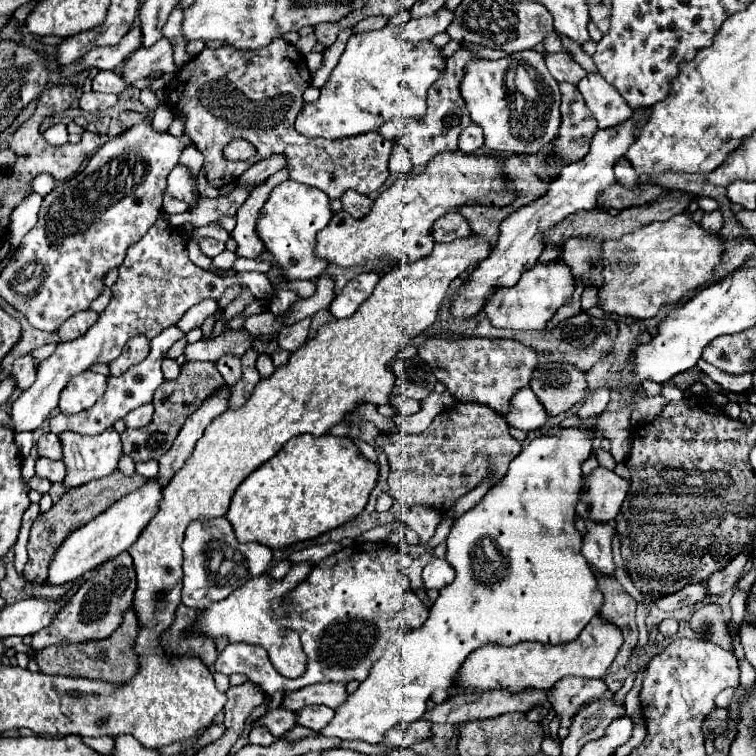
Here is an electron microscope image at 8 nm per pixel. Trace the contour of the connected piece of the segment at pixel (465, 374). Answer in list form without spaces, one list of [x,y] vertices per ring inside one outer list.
[[[439,336],[427,338],[419,346],[419,358],[431,366],[437,380],[447,386],[447,390],[455,396],[455,400],[477,402],[477,404],[489,406],[491,410],[499,412],[501,416],[505,416],[509,412],[511,398],[521,388],[529,388],[531,374],[537,366],[537,360],[539,360],[537,350],[521,344],[519,340],[497,340],[497,338],[455,338],[453,340],[453,338],[439,338]]]

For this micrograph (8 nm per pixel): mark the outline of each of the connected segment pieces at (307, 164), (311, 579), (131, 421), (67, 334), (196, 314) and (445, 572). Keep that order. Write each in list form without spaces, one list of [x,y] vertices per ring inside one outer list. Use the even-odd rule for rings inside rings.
[[[283,38],[273,40],[267,48],[261,48],[259,52],[239,52],[231,46],[221,46],[217,50],[205,48],[201,54],[197,54],[193,60],[189,60],[175,76],[173,80],[165,86],[167,94],[167,108],[185,118],[185,134],[191,138],[191,142],[197,146],[197,150],[205,156],[205,178],[209,186],[213,188],[223,188],[227,184],[233,184],[253,162],[267,158],[275,152],[285,154],[287,168],[291,170],[291,180],[309,184],[315,188],[321,188],[329,198],[339,198],[345,190],[357,190],[361,194],[369,194],[387,180],[389,168],[387,160],[393,148],[391,140],[381,138],[377,132],[367,132],[359,136],[349,136],[349,138],[339,138],[339,140],[327,140],[327,138],[305,138],[299,132],[295,132],[293,124],[303,108],[303,90],[311,84],[311,72],[307,68],[305,56],[289,42]],[[231,140],[249,140],[257,154],[249,160],[227,160],[223,154],[223,148]]]
[[[361,542],[349,548],[341,548],[339,552],[319,560],[313,566],[313,572],[295,588],[295,594],[289,596],[289,608],[285,614],[285,622],[293,626],[301,636],[303,652],[307,654],[307,670],[303,676],[291,680],[281,676],[275,666],[271,664],[267,652],[261,646],[253,644],[229,644],[217,658],[215,670],[231,676],[231,674],[245,674],[255,686],[259,686],[267,696],[281,692],[287,696],[289,692],[301,690],[311,684],[319,682],[341,682],[347,684],[351,680],[365,680],[369,676],[371,666],[383,654],[385,644],[389,638],[385,632],[395,628],[421,628],[423,622],[429,618],[429,608],[409,586],[405,570],[409,568],[409,556],[389,542]]]
[[[153,402],[131,410],[123,420],[125,420],[127,428],[143,428],[151,422],[151,416],[153,416]]]
[[[83,310],[83,312],[77,312],[75,316],[71,316],[69,320],[65,320],[57,334],[59,334],[59,342],[69,342],[69,340],[75,340],[79,336],[83,336],[95,322],[97,322],[99,314],[93,312],[93,310]]]
[[[203,300],[203,304],[197,304],[195,308],[189,308],[183,318],[179,320],[179,324],[175,324],[179,330],[187,332],[191,328],[197,328],[203,324],[203,320],[213,314],[217,310],[217,300]]]
[[[433,558],[425,568],[423,568],[423,584],[425,588],[445,588],[455,580],[455,570],[445,564],[445,560]]]

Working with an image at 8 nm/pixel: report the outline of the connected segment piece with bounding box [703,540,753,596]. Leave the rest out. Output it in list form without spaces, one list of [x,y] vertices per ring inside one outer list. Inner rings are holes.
[[[751,540],[751,544],[747,544],[747,548],[743,550],[743,554],[741,554],[739,558],[735,558],[731,564],[727,564],[727,568],[711,574],[711,578],[707,578],[707,580],[703,582],[703,586],[707,588],[707,594],[709,594],[709,596],[713,596],[713,594],[723,594],[723,592],[735,588],[737,580],[741,578],[741,572],[743,572],[745,562],[749,560],[751,550],[753,550],[753,540]]]

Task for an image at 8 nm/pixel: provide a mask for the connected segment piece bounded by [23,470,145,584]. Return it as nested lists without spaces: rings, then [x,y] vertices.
[[[115,470],[113,474],[99,478],[99,480],[91,480],[87,486],[79,486],[79,488],[71,488],[67,490],[59,502],[53,504],[53,508],[45,514],[39,514],[39,518],[33,522],[31,526],[31,536],[29,536],[29,562],[25,566],[23,578],[31,584],[47,584],[47,576],[49,576],[49,564],[55,556],[55,552],[59,550],[59,546],[63,544],[63,540],[77,528],[85,526],[89,520],[93,520],[95,516],[99,516],[103,510],[107,510],[111,504],[115,504],[119,498],[123,498],[125,494],[137,490],[139,486],[145,484],[145,478],[139,474],[133,474],[131,478],[123,476],[119,470]]]

